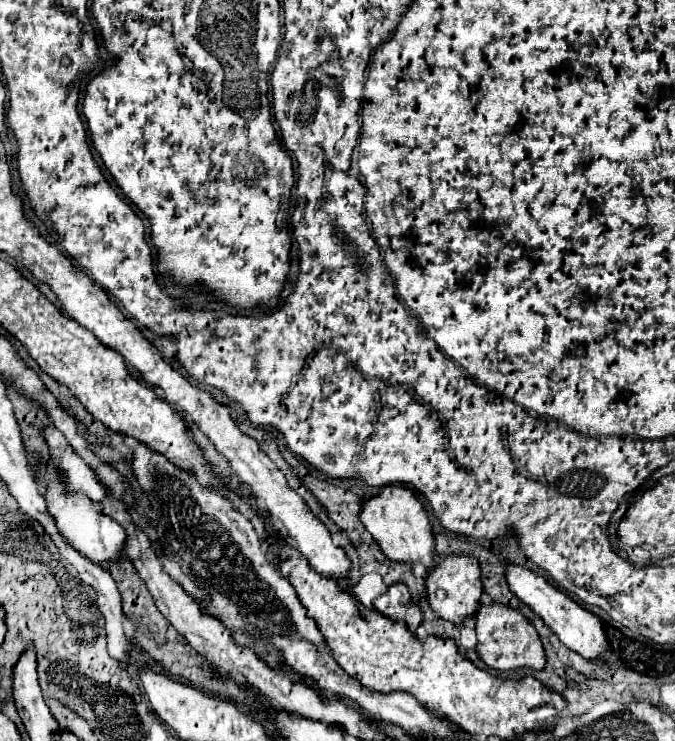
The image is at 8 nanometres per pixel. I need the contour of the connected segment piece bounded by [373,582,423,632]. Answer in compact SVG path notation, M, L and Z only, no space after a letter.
M393 584L389 590L373 600L373 608L391 620L403 620L411 632L421 624L423 612L417 604L411 602L411 594L405 584Z

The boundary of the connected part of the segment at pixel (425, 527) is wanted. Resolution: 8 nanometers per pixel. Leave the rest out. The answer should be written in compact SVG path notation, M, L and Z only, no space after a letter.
M397 484L385 486L379 496L363 504L361 522L387 558L405 564L421 562L427 570L435 566L435 538L433 538L429 518L421 502L415 498L415 494L409 488Z

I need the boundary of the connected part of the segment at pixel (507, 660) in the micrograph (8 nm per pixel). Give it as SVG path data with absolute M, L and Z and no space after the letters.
M481 604L475 616L475 626L477 626L477 640L479 640L477 654L489 668L499 672L511 672L519 668L543 670L545 666L543 644L533 624L519 610L501 604L489 604L489 606Z

